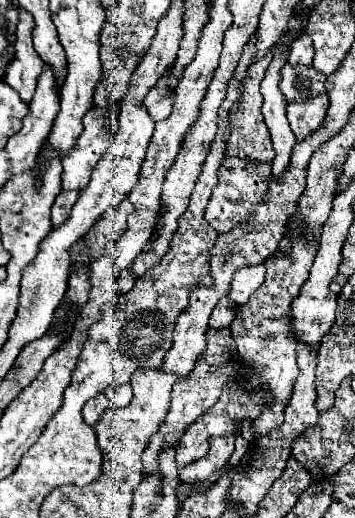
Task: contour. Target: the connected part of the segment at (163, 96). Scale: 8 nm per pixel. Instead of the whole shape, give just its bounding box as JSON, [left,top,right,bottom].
[146,73,174,121]

